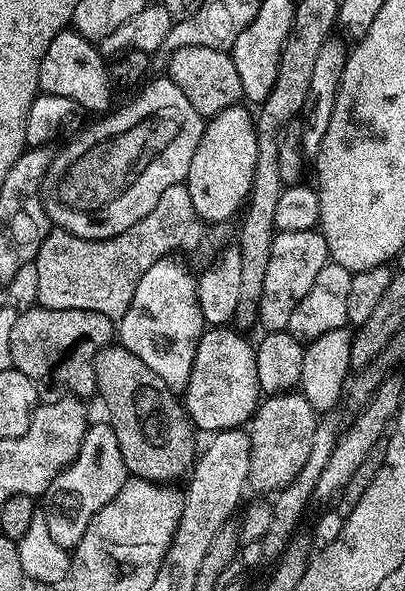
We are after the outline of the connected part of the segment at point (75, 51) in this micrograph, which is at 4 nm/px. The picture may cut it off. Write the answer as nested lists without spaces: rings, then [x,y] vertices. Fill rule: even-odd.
[[[62,31],[55,35],[55,39],[51,39],[51,47],[47,47],[47,55],[43,55],[41,60],[37,88],[47,95],[75,99],[75,103],[79,103],[79,107],[83,107],[89,115],[104,114],[114,104],[115,89],[109,80],[106,58],[101,56],[100,48],[94,42],[88,41],[76,31]]]

